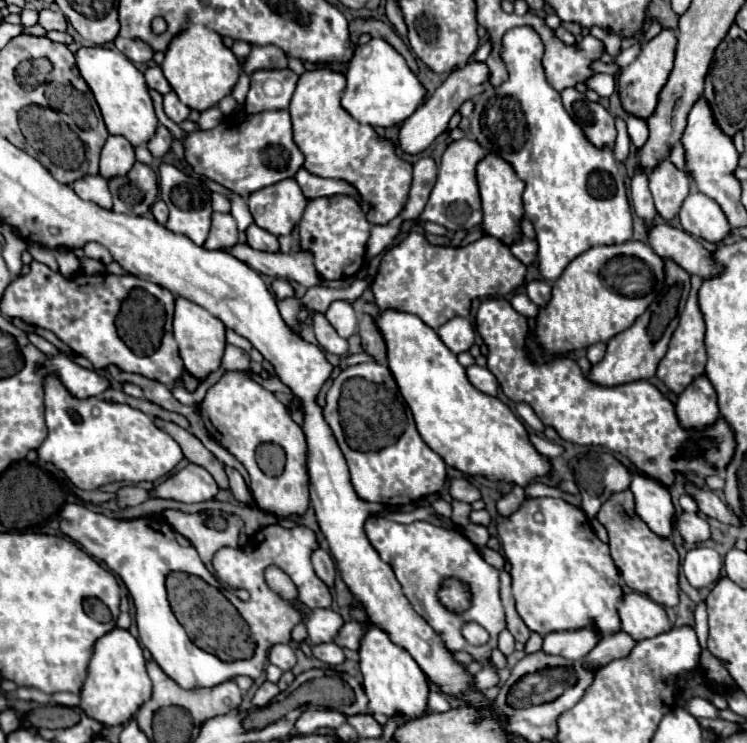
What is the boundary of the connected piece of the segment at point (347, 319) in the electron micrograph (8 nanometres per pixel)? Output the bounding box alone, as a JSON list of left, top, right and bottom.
[325,301,357,339]

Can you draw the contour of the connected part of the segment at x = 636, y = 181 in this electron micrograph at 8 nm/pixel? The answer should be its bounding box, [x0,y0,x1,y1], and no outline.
[631,165,657,223]

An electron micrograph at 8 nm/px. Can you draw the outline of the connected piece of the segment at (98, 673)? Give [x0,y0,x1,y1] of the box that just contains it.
[79,627,151,725]

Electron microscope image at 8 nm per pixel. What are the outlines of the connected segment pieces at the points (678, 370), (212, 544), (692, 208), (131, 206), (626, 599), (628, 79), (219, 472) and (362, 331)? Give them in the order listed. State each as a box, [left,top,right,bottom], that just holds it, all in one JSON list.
[[657,275,705,393],[163,509,243,567],[679,191,731,243],[109,163,157,215],[617,593,671,641],[619,29,677,119],[155,419,229,489],[359,315,387,365]]

